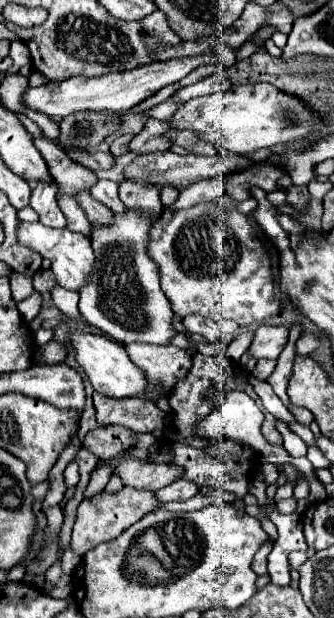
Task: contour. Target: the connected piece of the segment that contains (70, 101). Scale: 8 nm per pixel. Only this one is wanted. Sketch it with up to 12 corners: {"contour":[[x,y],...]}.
{"contour":[[236,50],[76,76],[28,88],[28,108],[66,118],[130,110],[194,68],[232,66]]}

